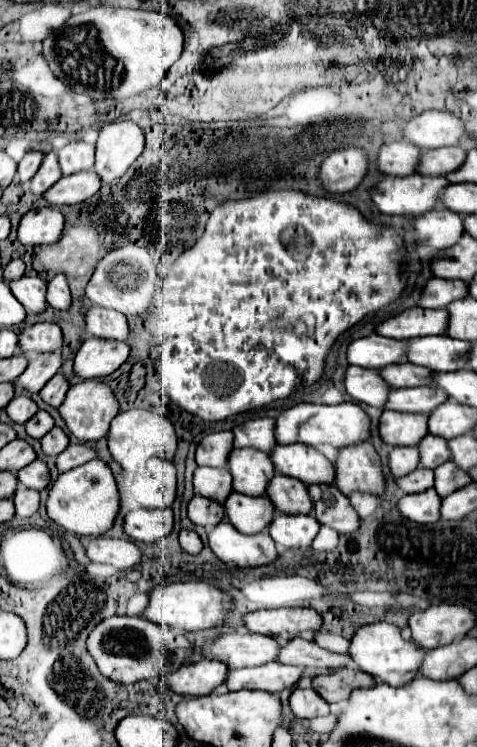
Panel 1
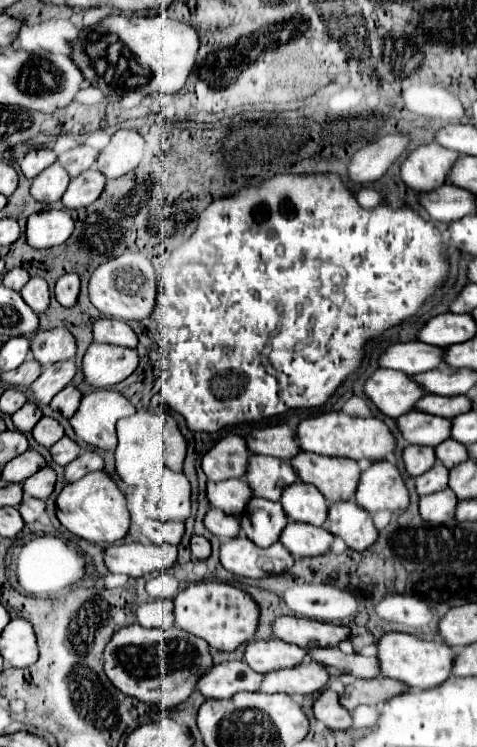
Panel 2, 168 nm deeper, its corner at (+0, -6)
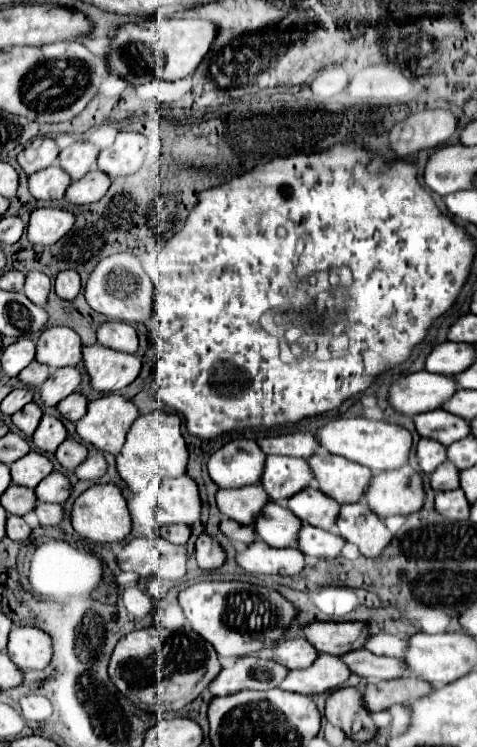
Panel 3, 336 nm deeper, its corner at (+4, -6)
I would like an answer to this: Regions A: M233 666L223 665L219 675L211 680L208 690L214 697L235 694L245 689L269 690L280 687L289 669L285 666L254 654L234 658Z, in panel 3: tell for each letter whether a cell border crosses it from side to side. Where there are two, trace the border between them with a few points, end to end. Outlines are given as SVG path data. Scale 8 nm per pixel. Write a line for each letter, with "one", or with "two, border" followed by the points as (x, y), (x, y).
A: one

